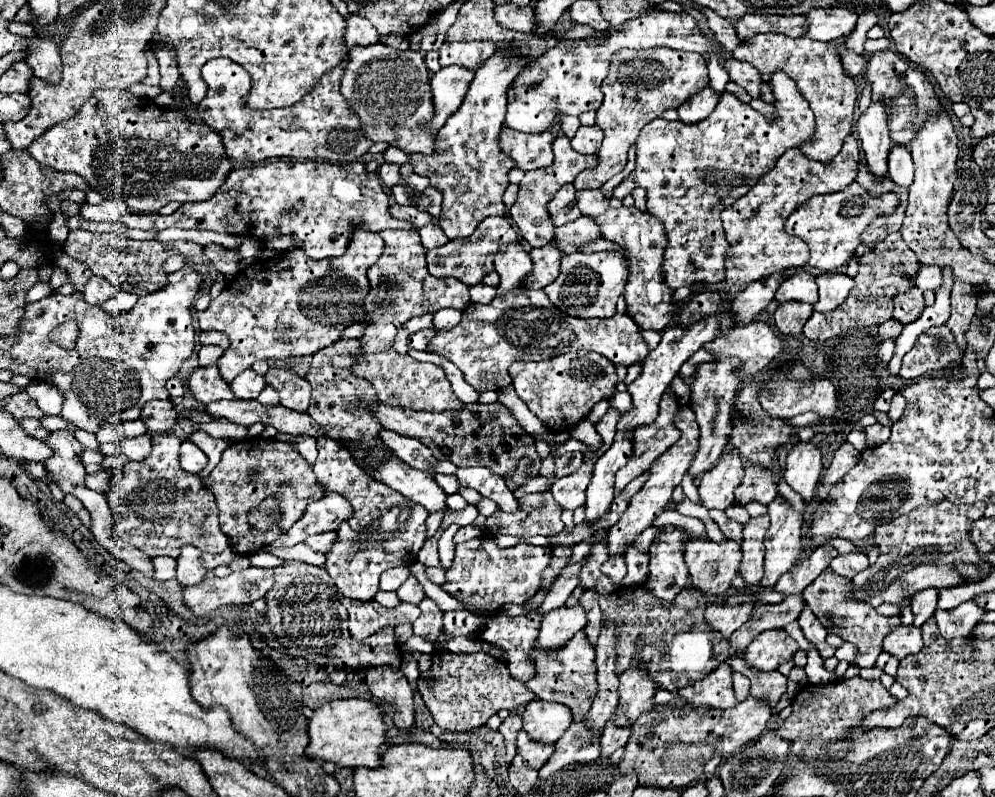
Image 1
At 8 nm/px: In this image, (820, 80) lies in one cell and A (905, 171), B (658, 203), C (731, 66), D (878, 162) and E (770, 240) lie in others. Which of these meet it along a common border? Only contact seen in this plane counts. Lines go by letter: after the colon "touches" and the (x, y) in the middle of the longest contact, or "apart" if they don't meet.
A: apart
B: touches (804, 97)
C: touches (746, 62)
D: touches (853, 123)
E: touches (820, 160)

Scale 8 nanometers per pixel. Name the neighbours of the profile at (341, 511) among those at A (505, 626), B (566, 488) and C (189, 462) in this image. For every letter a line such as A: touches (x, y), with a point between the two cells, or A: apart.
A: apart
B: apart
C: apart

